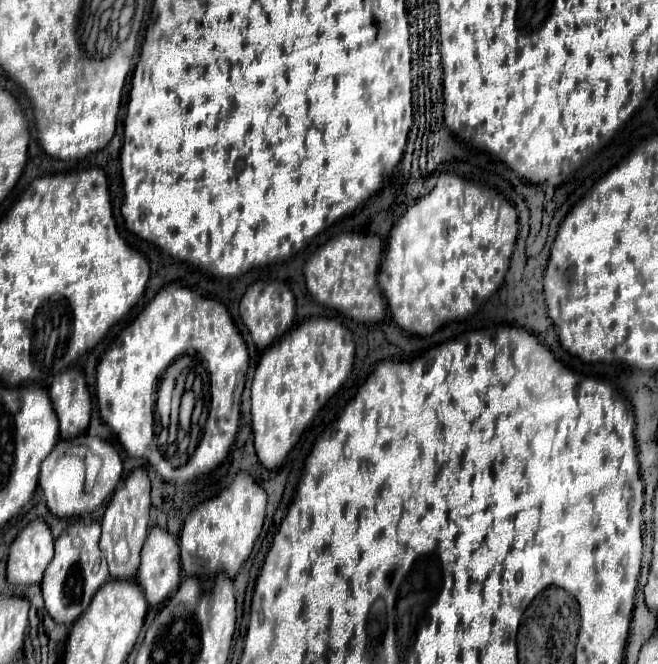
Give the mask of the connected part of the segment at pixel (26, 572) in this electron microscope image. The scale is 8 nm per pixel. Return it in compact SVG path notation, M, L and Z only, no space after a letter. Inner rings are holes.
M44 520L30 522L12 542L8 554L8 582L14 586L42 584L54 556L54 538Z

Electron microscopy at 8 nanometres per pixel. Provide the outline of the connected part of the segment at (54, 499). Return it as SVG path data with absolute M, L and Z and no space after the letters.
M85 433L72 440L59 439L54 452L40 468L40 488L50 514L56 518L70 518L100 508L122 479L122 471L120 454L107 440Z

